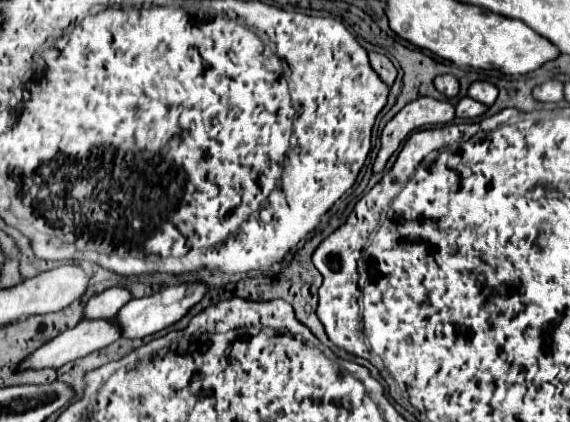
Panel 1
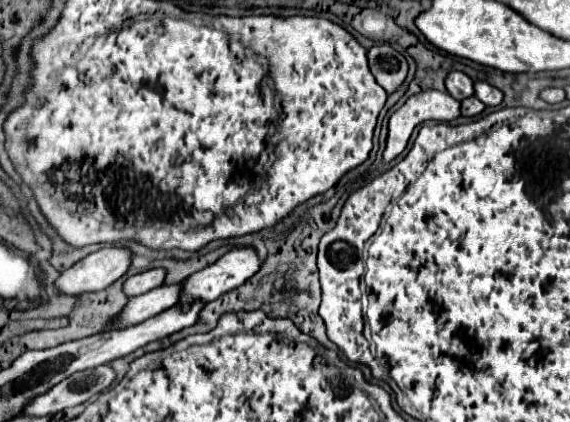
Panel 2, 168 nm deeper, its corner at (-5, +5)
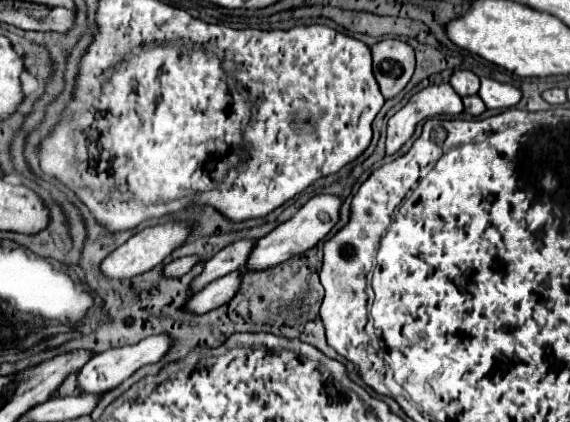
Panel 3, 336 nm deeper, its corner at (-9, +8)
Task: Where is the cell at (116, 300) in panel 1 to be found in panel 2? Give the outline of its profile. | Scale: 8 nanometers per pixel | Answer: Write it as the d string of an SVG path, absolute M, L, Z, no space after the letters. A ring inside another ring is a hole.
M150 269L150 271L138 273L134 277L128 277L124 283L124 291L128 297L142 295L142 293L148 293L148 291L160 287L164 283L164 279L166 279L166 269Z

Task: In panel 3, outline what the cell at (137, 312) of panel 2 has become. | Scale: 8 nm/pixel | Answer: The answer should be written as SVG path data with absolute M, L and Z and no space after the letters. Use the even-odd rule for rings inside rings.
M238 240L230 246L226 246L224 250L220 250L218 254L214 254L214 258L210 258L204 264L204 270L200 276L196 276L190 284L190 294L200 292L204 286L208 286L212 280L230 274L234 270L240 270L244 266L244 260L248 258L250 250L252 250L254 242L252 240Z

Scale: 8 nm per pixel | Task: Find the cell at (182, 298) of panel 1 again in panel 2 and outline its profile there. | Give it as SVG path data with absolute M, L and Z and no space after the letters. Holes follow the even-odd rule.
M254 247L234 249L206 269L190 275L184 281L184 295L180 303L192 303L192 299L198 297L210 303L212 299L218 299L220 295L244 285L244 281L254 277L260 267L262 259Z

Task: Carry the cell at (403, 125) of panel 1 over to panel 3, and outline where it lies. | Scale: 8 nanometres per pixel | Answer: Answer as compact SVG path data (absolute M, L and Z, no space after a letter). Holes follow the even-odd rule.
M434 84L416 92L410 102L388 120L386 154L398 152L404 142L414 134L414 128L420 120L440 114L456 116L462 114L462 110L462 98L450 88L450 84Z

